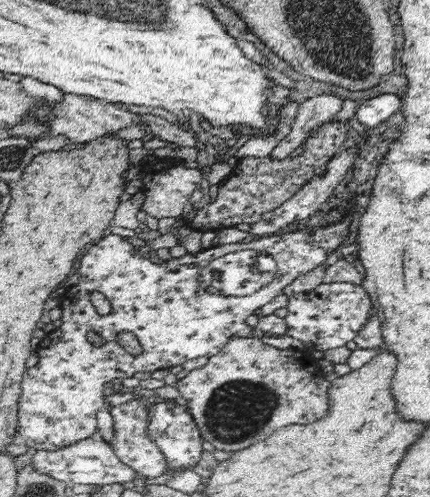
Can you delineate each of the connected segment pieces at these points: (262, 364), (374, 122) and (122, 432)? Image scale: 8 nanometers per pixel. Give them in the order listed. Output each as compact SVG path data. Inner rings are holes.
M230 337L218 354L209 358L208 363L190 371L175 383L180 396L186 399L190 415L194 417L202 440L208 441L218 451L236 452L262 440L264 434L288 424L310 424L320 420L332 405L328 405L328 390L331 382L325 379L316 361L308 350L278 349L249 337Z
M380 94L374 96L360 104L355 113L355 118L362 124L366 130L376 128L378 124L390 118L395 112L401 110L401 97L395 94Z
M136 398L131 402L110 407L112 419L114 419L114 438L109 442L112 451L122 463L130 466L140 476L151 480L167 472L167 461L164 454L159 450L158 445L152 441L149 432L149 407L151 402L146 399Z

